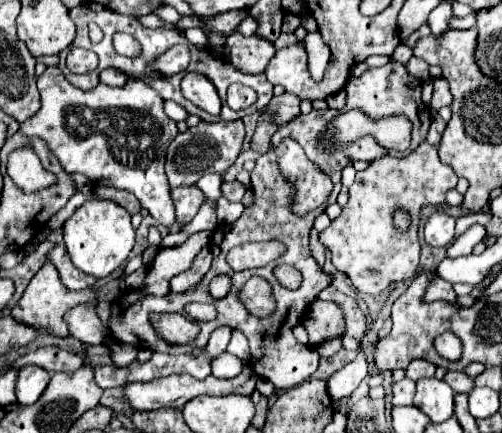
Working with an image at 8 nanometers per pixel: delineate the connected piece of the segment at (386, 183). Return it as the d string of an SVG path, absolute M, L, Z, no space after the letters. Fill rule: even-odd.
M422 142L404 158L382 156L356 174L350 186L350 200L342 214L320 232L320 242L332 252L332 264L346 272L360 292L380 294L396 280L414 278L420 262L418 224L424 206L446 206L446 192L458 182L456 172L438 158L436 146ZM402 206L412 214L412 226L400 234L392 228L392 208Z

